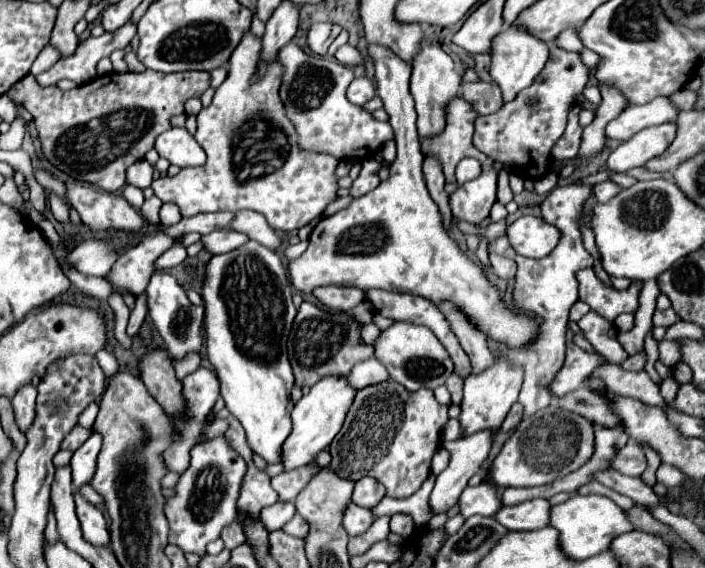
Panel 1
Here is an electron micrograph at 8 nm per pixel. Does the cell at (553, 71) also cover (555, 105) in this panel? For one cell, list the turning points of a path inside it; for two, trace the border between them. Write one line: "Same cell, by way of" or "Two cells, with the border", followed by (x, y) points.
Same cell, by way of (556, 88)

